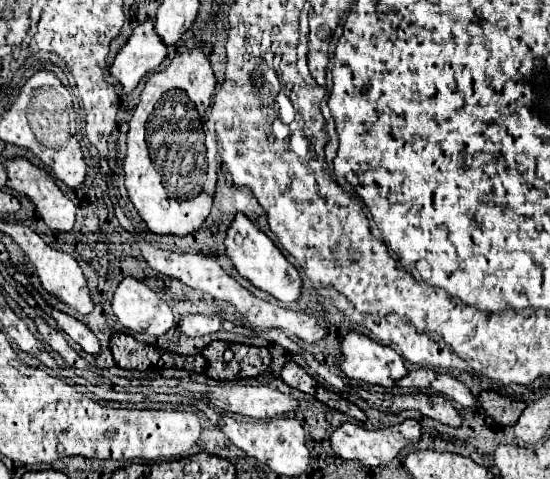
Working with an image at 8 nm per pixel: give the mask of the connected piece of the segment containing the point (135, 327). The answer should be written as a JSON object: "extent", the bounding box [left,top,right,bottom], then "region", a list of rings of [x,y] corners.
{"extent":[113,275,175,335],"region":[[[127,275],[115,289],[113,313],[129,331],[163,335],[175,325],[171,307],[141,279]]]}

